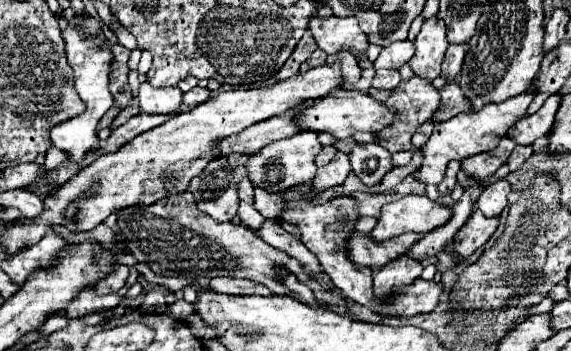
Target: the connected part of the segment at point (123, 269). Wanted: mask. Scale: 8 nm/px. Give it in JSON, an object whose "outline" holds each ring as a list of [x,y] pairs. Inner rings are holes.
{"outline":[[[117,264],[115,270],[111,274],[107,274],[101,282],[97,282],[97,292],[99,294],[111,294],[111,292],[119,292],[119,288],[125,286],[129,276],[129,266]]]}

